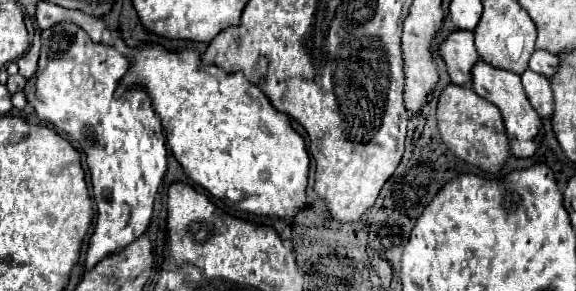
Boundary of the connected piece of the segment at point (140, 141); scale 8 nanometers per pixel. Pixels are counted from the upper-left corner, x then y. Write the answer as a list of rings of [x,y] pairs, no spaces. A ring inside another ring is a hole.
[[[55,25],[41,33],[41,57],[37,73],[27,81],[27,103],[35,109],[35,115],[43,125],[63,129],[87,155],[87,165],[93,181],[93,195],[97,205],[97,225],[89,239],[85,257],[85,271],[91,271],[107,255],[121,253],[127,245],[137,241],[151,223],[153,201],[157,189],[167,171],[167,147],[159,117],[155,115],[147,93],[139,87],[127,91],[121,99],[115,99],[115,87],[127,73],[129,59],[117,49],[89,41],[89,35],[77,25]]]

